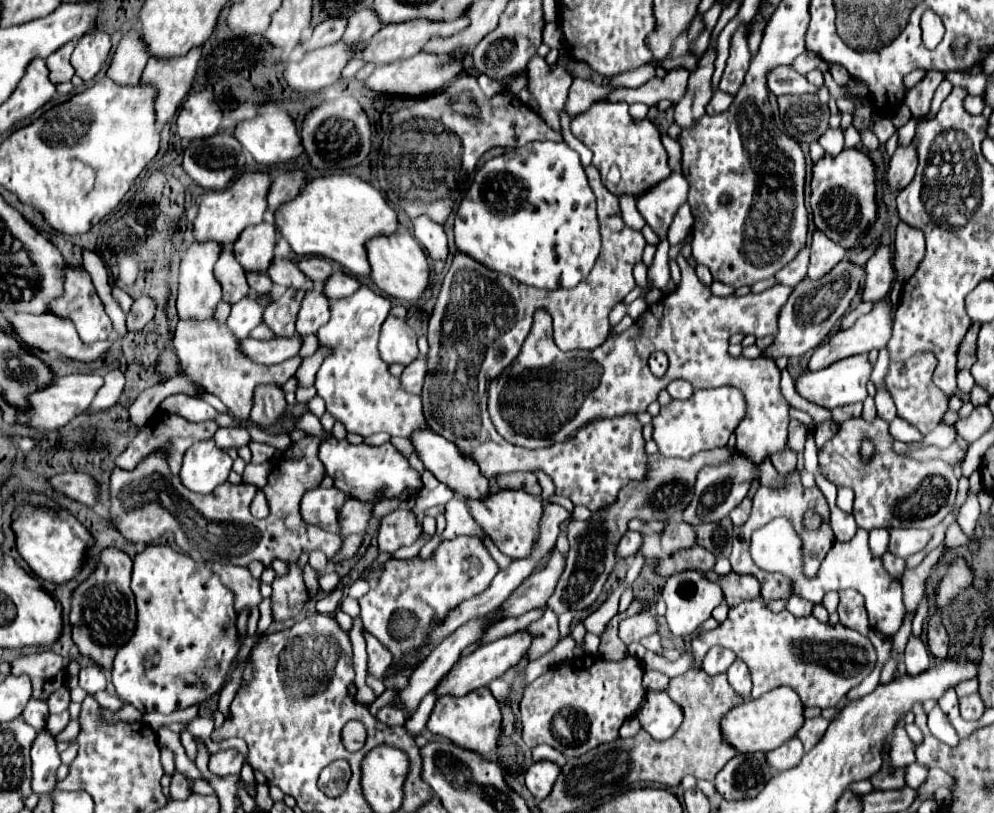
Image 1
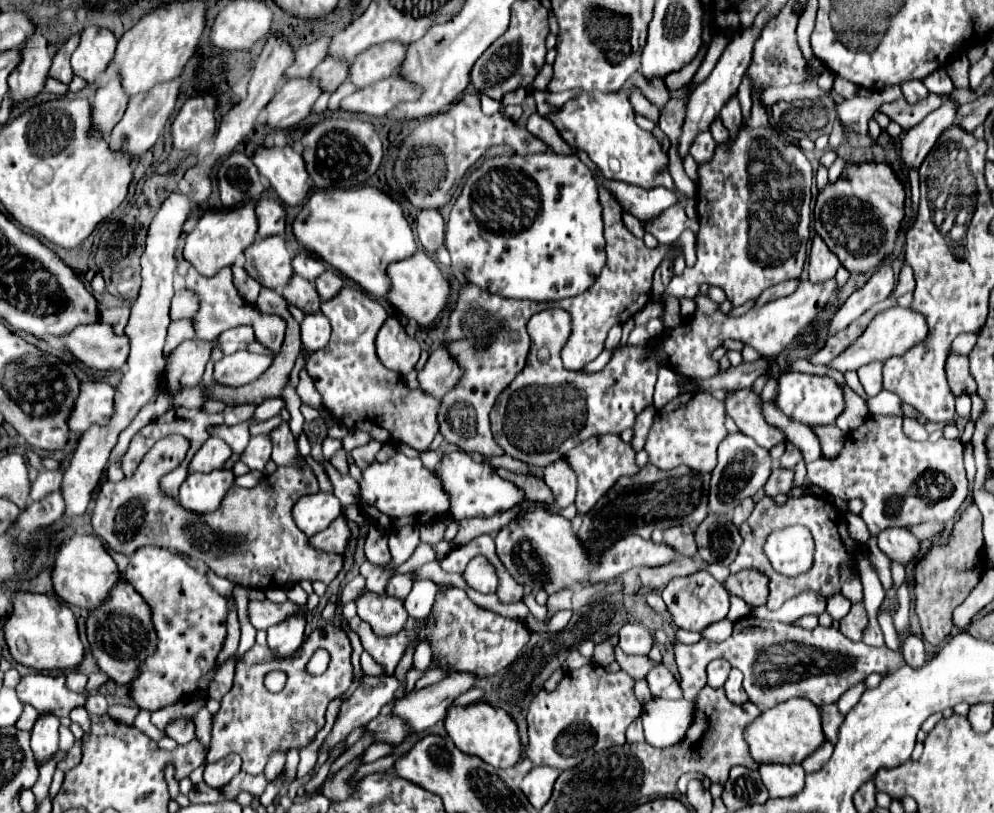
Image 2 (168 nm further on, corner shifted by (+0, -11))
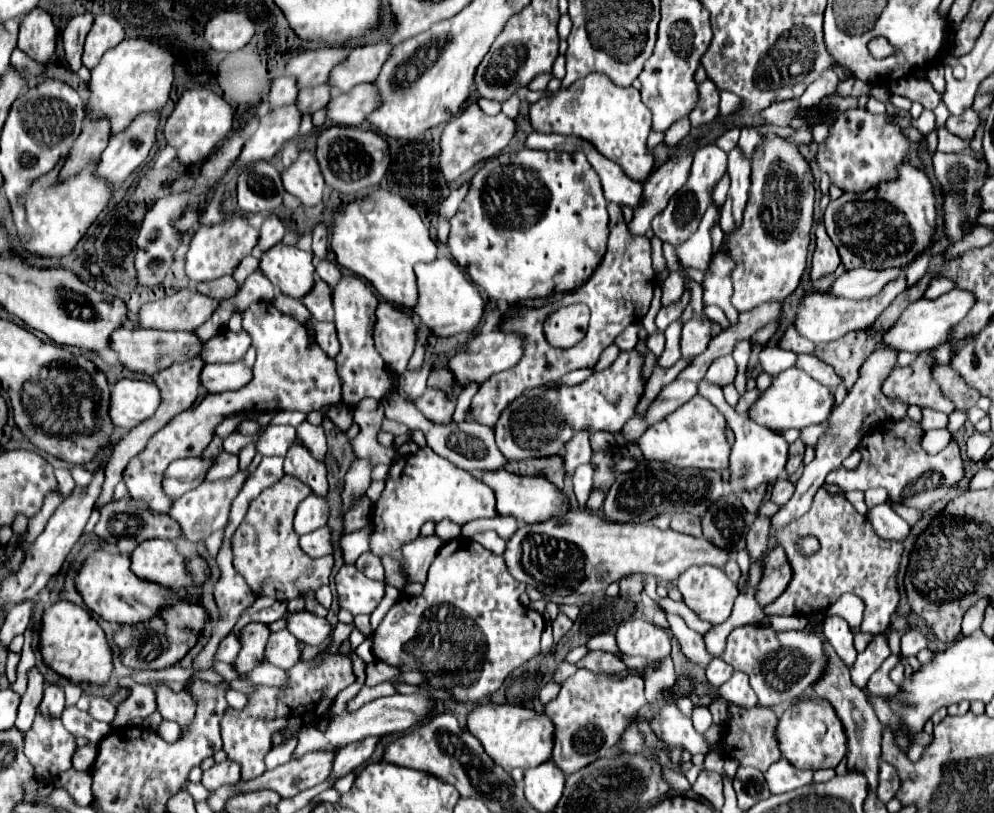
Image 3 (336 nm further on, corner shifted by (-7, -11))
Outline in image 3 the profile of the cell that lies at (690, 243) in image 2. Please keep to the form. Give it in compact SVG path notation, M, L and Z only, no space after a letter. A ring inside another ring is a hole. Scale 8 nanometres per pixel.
M594 72L568 88L550 92L546 98L530 104L528 116L536 132L578 136L592 142L602 156L616 162L624 174L636 182L644 182L652 170L652 154L646 150L646 138L652 128L652 114L640 102L640 92L636 88L614 86L606 74ZM614 148L620 148L620 158L614 156Z

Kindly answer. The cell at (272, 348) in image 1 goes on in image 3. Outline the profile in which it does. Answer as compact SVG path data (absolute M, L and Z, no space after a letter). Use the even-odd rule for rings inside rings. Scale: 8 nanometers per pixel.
M230 362L230 364L206 364L202 368L202 386L208 392L226 392L238 390L246 382L250 382L252 370L244 366L244 362Z

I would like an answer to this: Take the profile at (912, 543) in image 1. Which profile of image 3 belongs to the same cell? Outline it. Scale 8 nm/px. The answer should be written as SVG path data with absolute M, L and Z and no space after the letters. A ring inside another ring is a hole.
M888 502L868 508L866 518L872 524L874 532L882 538L888 538L888 540L902 542L910 532L910 526L892 510L892 506Z

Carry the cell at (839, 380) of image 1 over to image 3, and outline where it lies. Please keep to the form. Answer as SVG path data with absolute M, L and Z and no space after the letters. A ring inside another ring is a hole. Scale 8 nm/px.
M788 368L788 370L780 372L778 376L774 376L772 384L764 392L760 392L758 400L748 410L748 416L750 416L750 420L758 422L760 426L764 426L772 432L786 430L786 428L800 430L800 428L824 422L830 416L832 406L834 406L834 398L826 386L822 386L820 382L816 382L812 376L808 376L806 372L802 372L798 368Z

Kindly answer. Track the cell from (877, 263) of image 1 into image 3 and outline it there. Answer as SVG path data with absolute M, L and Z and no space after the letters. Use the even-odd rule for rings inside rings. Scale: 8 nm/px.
M898 278L894 282L890 282L878 296L874 296L872 300L846 300L846 298L838 298L834 294L806 294L798 306L796 312L796 320L794 326L798 330L798 334L802 334L804 338L812 340L814 344L822 344L822 342L832 342L842 338L848 332L858 332L858 330L868 330L868 326L872 326L876 322L876 318L882 314L882 310L886 306L890 306L890 302L904 292L906 286L906 278Z

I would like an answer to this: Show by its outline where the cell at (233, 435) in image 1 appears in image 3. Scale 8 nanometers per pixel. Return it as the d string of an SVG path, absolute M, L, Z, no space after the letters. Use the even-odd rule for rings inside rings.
M202 458L174 460L164 472L162 490L166 492L168 498L178 500L182 494L190 492L204 480L206 468L208 464L202 464Z

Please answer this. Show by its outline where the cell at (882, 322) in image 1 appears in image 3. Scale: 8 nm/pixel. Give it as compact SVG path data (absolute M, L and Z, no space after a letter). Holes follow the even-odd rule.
M954 288L952 292L942 294L936 300L920 298L918 302L910 304L904 310L902 318L884 334L884 344L900 352L924 352L940 344L946 344L950 342L950 334L954 326L958 326L958 322L962 322L962 318L966 318L966 314L970 312L970 306L974 306L974 294L960 288Z

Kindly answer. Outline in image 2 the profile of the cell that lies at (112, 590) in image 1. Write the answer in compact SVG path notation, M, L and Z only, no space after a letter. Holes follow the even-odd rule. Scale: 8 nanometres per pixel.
M123 574L113 586L109 598L99 608L89 612L85 632L99 670L115 684L127 684L137 674L137 666L155 652L157 644L157 634L151 624L151 610Z

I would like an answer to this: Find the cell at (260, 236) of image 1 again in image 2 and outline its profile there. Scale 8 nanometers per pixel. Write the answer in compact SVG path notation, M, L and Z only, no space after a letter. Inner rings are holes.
M281 236L261 238L245 250L247 274L271 290L279 290L289 282L293 274L291 260L293 256Z

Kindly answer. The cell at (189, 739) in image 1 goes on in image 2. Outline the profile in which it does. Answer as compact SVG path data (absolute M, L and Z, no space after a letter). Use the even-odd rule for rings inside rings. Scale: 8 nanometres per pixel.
M179 718L179 720L171 722L165 732L167 732L167 736L173 738L179 746L185 746L187 742L191 742L191 738L195 738L195 724L193 724L193 720Z

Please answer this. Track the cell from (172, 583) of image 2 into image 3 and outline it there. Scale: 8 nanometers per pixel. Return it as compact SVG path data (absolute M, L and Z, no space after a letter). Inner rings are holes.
M146 540L130 554L132 570L146 580L170 586L178 592L190 592L194 588L192 576L186 570L186 560L176 552L170 540Z

